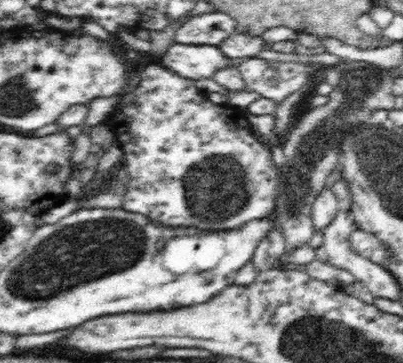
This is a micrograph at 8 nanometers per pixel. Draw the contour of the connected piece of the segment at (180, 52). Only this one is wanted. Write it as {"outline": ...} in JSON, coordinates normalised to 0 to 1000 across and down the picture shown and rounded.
{"outline":[[[434,118],[417,127],[402,152],[400,179],[464,218],[519,218],[563,179],[563,157],[541,127],[454,124]]]}

